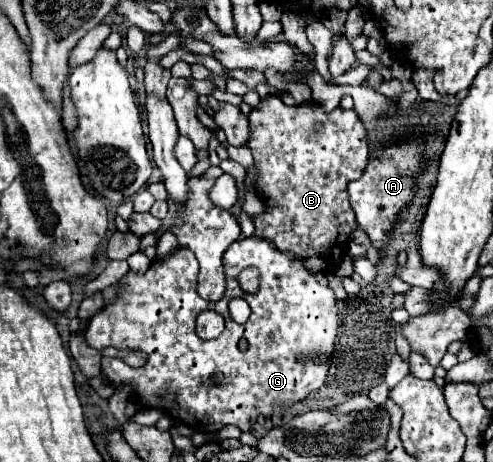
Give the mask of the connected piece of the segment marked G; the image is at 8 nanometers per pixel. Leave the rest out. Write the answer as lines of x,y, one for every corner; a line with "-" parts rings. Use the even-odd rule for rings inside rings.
238,237
224,253
224,273
228,279
228,291
222,301
210,303
204,301
196,293
196,277
198,277
198,261
190,249
180,247
168,257
162,257
160,261
152,261
150,269
146,273
128,271
126,275
132,275
132,279
124,277
118,281
118,293
112,303
108,303
104,309
100,309
86,327
86,341
90,347
104,353
104,349
114,347
118,351
124,349
142,349
148,353
148,361
144,367
134,369
128,367
118,357
102,357
102,375
114,385
128,383
132,385
134,399
138,399
142,405
160,407
168,415
172,415
176,421
182,421
194,431
212,435
220,431
226,425
236,425
240,431
252,431
258,417
270,419
274,411
288,409
294,403
306,399
312,391
324,385
330,359
334,351
334,341
338,335
338,327
342,325
338,315
338,299
330,287
322,287
316,277
290,253
278,251
272,243
268,243
262,237
-
248,267
258,267
260,271
260,289
258,293
250,295
244,293
238,285
238,273
-
234,297
246,299
246,303
252,309
252,315
246,325
238,325
232,321
228,303
-
202,311
216,311
224,317
226,329
220,337
212,341
204,341
196,335
194,323
196,317
-
240,341
248,343
246,351
240,351

